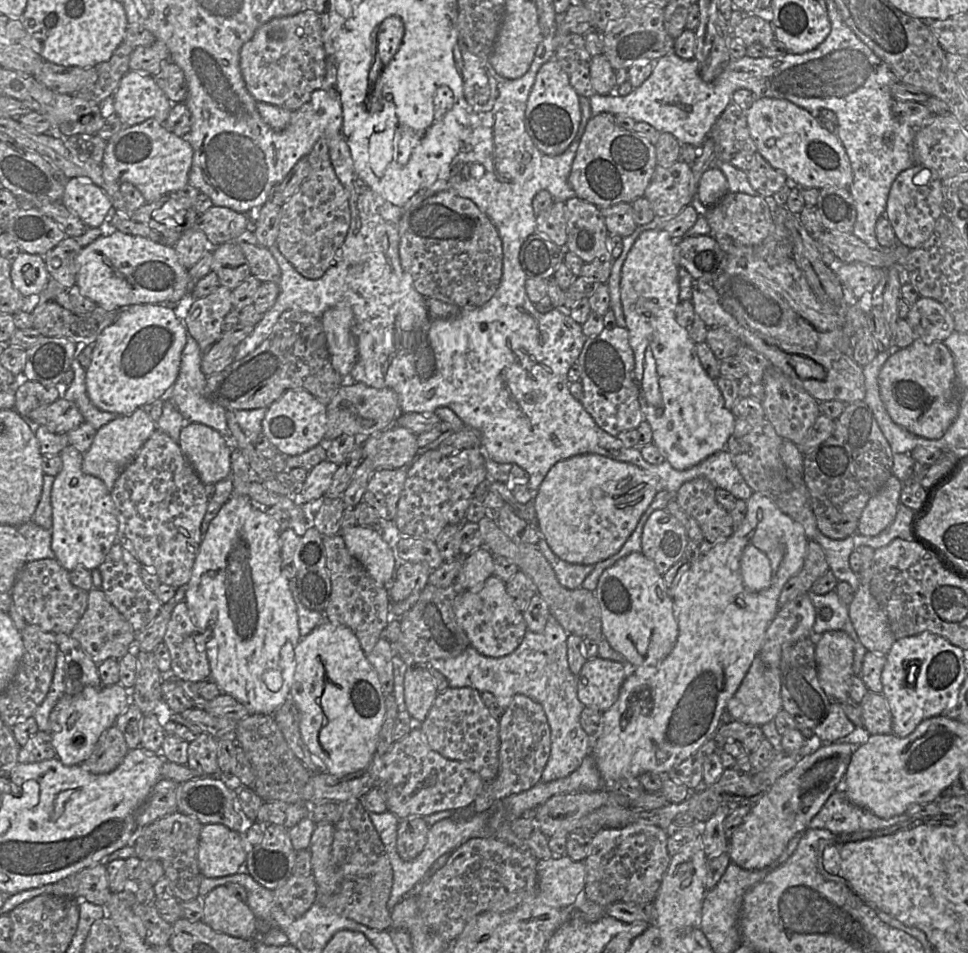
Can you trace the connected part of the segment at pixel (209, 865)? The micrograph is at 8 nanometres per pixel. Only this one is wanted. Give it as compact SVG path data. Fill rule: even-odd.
M220 823L203 825L197 853L200 874L206 878L237 874L244 867L248 850L240 832Z

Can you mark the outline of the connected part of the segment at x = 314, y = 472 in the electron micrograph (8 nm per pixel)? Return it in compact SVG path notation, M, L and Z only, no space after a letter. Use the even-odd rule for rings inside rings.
M327 459L314 466L307 475L302 492L293 496L293 501L301 506L304 503L323 498L332 484L338 465Z

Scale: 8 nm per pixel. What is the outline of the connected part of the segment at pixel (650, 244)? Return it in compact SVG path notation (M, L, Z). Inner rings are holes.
M661 229L643 231L629 250L621 269L620 299L634 352L638 401L645 420L652 430L652 443L676 470L689 469L714 453L726 450L734 431L736 417L725 407L716 381L701 365L694 343L686 328L676 321L679 301L679 265L675 262L676 240Z

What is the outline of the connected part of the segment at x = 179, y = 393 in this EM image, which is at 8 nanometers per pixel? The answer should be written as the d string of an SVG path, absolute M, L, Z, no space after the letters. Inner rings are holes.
M187 333L187 342L182 352L180 371L172 388L166 395L166 400L171 401L177 410L185 418L186 422L202 423L217 430L225 439L230 449L237 448L237 442L233 437L226 420L226 409L210 402L203 396L207 376L202 372L202 355L198 343Z

